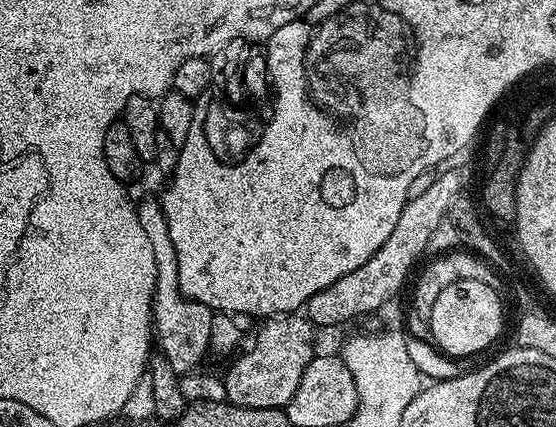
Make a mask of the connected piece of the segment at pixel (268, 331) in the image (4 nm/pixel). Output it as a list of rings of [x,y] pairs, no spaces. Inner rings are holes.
[[[279,314],[263,324],[266,325],[262,329],[257,329],[254,345],[246,353],[243,351],[237,357],[239,360],[224,373],[226,400],[241,408],[285,409],[292,394],[296,394],[296,386],[300,386],[304,370],[308,370],[308,362],[316,355],[316,328],[302,314]]]

